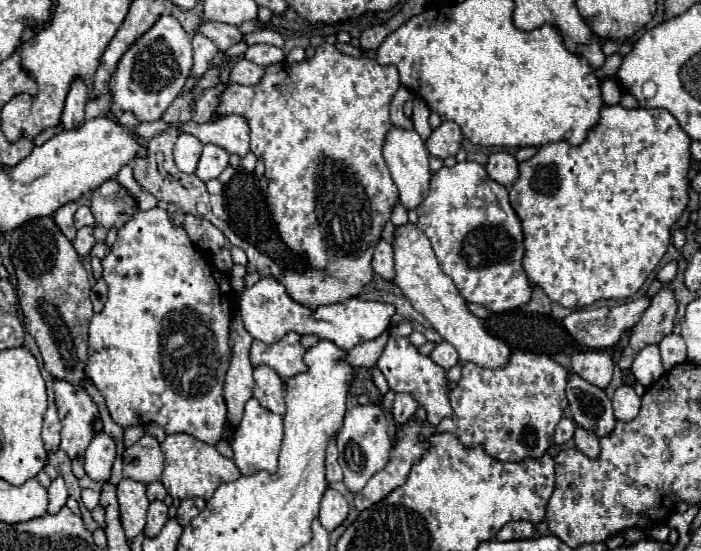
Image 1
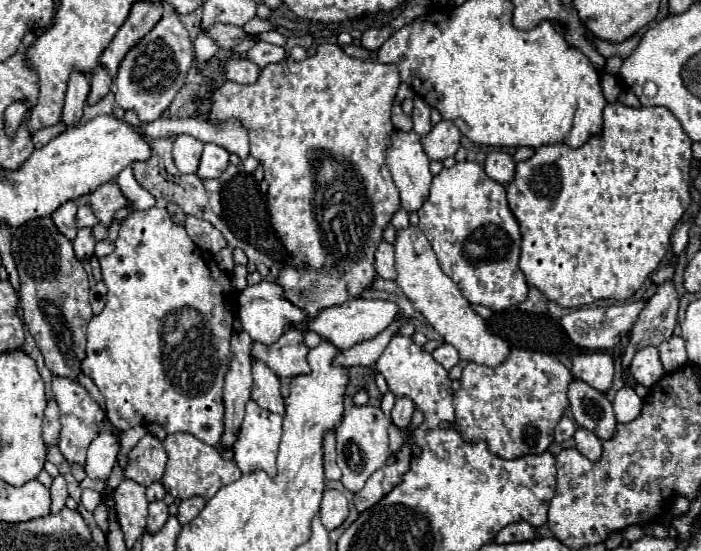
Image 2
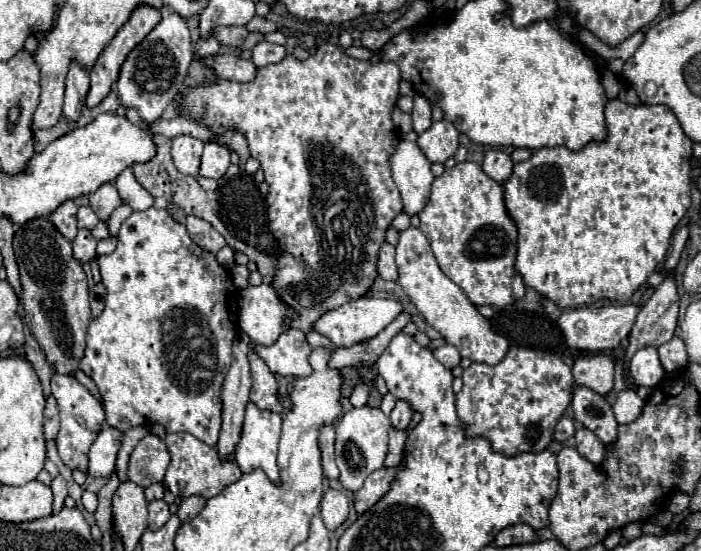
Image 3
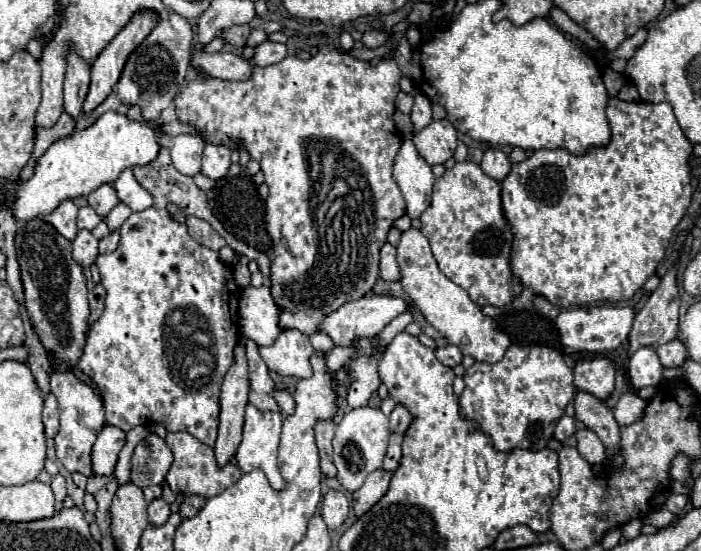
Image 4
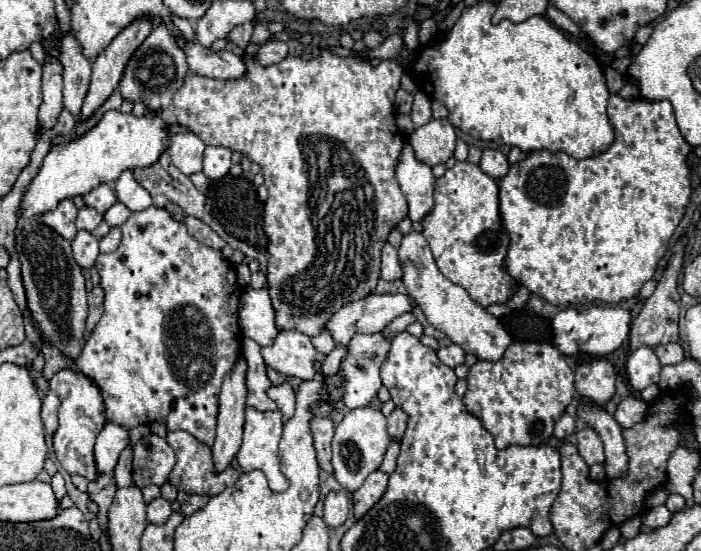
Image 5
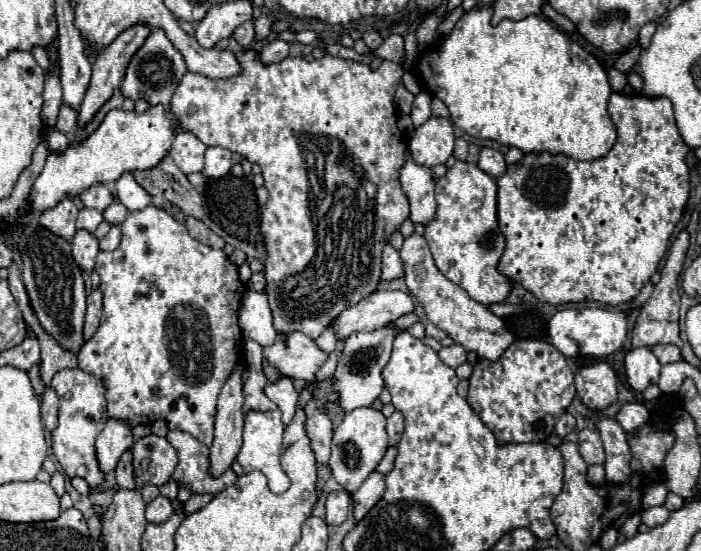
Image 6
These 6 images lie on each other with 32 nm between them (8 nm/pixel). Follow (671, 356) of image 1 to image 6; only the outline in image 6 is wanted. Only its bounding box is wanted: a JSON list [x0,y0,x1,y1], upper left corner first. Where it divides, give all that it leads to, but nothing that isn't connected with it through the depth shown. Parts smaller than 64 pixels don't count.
[652,346,682,364]

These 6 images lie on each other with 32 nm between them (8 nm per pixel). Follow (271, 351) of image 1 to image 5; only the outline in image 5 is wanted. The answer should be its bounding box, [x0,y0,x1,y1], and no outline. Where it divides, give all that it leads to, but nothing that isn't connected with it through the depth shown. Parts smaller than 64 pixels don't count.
[262,330,326,380]

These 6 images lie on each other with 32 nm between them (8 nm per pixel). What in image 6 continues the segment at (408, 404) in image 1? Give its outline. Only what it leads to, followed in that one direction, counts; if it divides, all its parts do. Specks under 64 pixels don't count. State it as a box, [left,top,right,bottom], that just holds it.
[386,412,404,448]

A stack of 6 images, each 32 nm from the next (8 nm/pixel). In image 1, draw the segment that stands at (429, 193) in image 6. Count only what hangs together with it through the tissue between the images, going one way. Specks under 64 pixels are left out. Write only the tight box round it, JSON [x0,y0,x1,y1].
[384,126,432,210]

